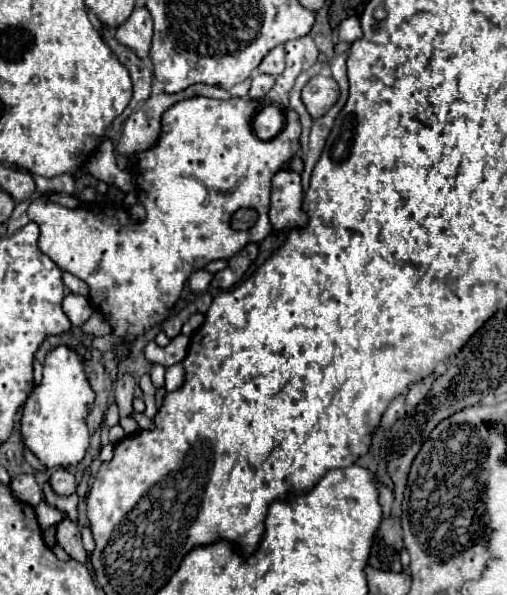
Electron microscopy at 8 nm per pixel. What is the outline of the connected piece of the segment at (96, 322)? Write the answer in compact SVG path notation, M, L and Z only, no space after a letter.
M95 312L95 314L81 326L81 332L83 332L83 334L93 334L93 336L107 336L107 334L111 334L111 326L109 326L109 322L105 320L103 314Z

